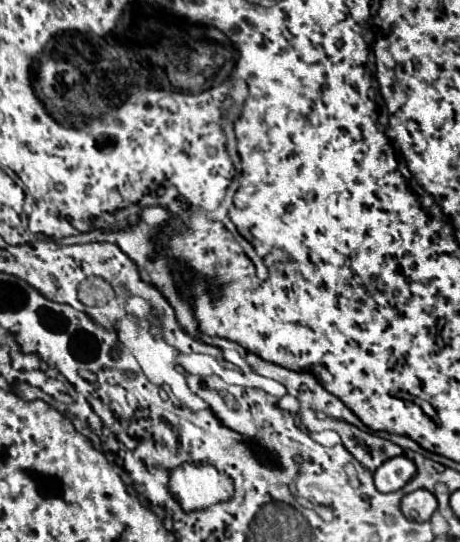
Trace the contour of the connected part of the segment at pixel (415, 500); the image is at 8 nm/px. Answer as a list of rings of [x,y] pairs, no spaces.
[[[426,489],[408,493],[400,503],[404,517],[412,519],[412,521],[428,521],[432,517],[432,513],[436,511],[436,507],[438,507],[436,497]]]

